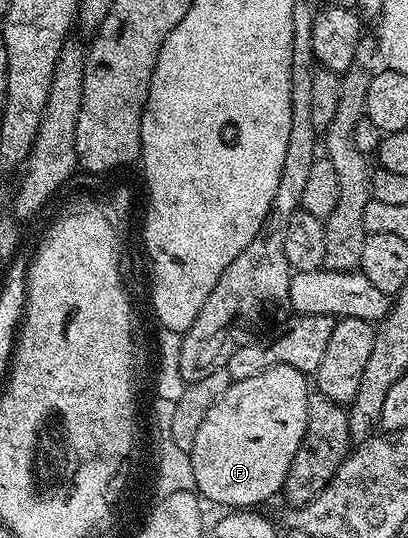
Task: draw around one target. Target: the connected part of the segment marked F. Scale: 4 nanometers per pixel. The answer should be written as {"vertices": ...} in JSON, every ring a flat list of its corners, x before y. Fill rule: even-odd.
{"vertices":[[285,365,250,375,250,379,233,381,222,399,206,411,206,419,202,419,202,427,198,427,198,435,194,438,191,459,196,480,195,492,205,502,228,505,224,507,260,507,275,493,277,496,283,490,286,471,290,471,290,459,294,459,294,451,298,451,306,431,309,396,310,381,306,374]]}

